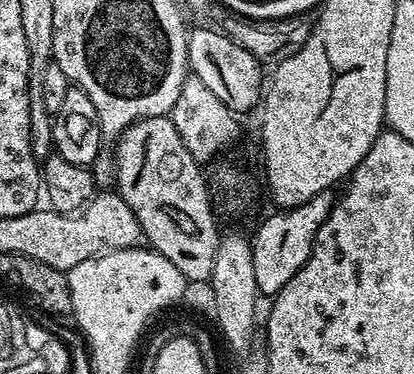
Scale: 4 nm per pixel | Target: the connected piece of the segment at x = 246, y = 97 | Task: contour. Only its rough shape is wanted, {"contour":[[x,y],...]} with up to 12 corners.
{"contour":[[188,32],[189,71],[234,113],[263,99],[263,65],[225,34]]}

